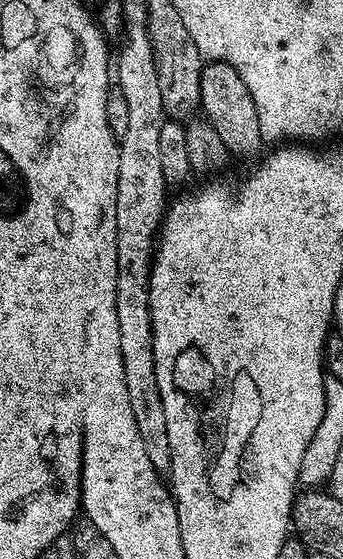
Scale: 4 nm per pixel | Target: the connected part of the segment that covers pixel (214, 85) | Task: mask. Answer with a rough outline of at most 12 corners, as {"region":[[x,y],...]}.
{"region":[[226,62],[201,68],[204,117],[230,155],[262,153],[259,108]]}

